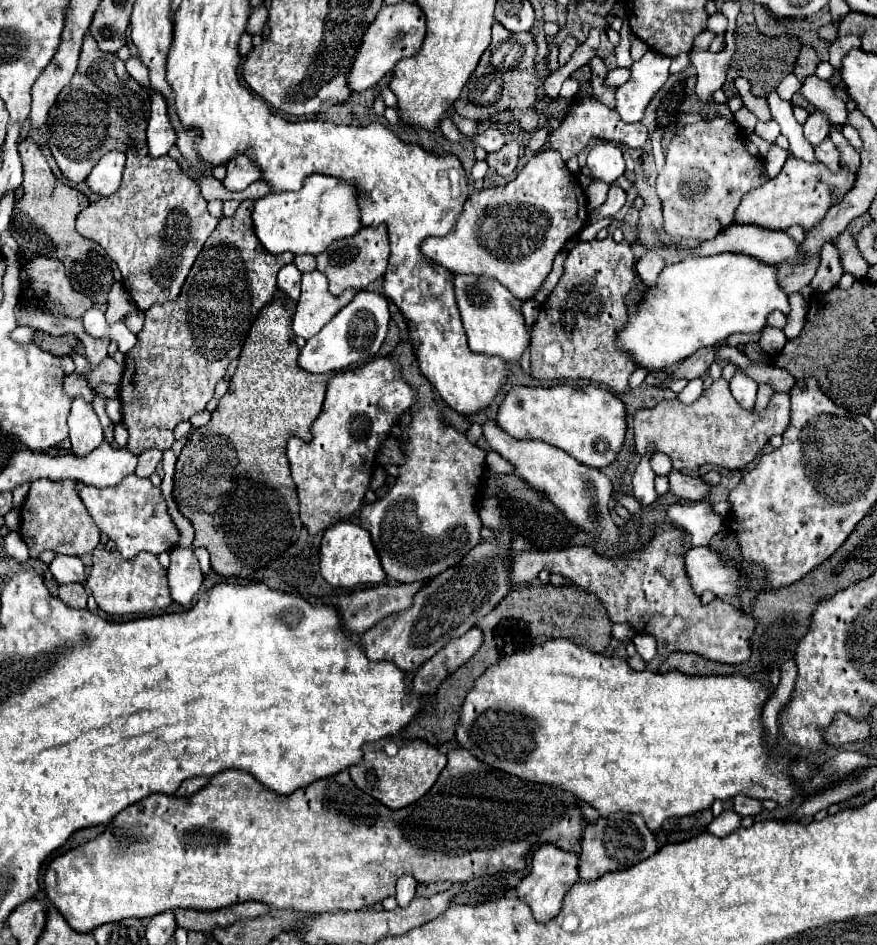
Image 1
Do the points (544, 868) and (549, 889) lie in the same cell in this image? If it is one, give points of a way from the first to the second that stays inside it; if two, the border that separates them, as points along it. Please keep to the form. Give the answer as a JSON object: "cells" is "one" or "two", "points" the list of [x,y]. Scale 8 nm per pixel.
{"cells":"one","points":[[552,889]]}

